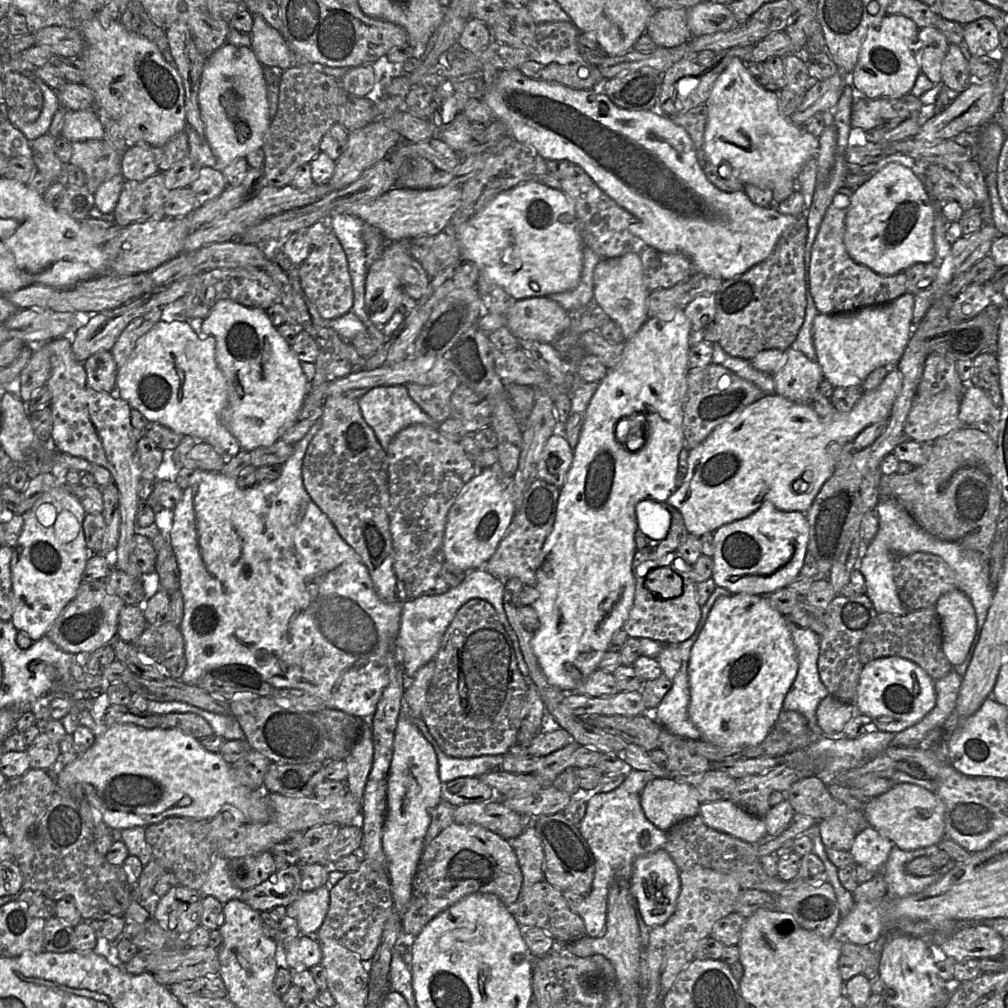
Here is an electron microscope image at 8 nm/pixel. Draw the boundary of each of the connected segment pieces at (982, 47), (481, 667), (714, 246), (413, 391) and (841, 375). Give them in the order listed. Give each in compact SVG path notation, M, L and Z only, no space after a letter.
M987 17L964 26L964 41L970 55L987 55L1000 47L998 26Z
M472 598L458 609L444 633L435 656L434 674L422 719L440 749L448 756L504 756L517 742L529 683L518 668L512 641L499 621L494 607L484 599Z
M508 69L499 71L496 83L489 89L485 89L481 100L492 111L495 120L500 120L507 126L508 134L513 139L533 148L545 160L567 160L580 166L607 196L637 219L635 224L629 226L632 234L641 239L647 246L658 251L687 256L692 262L695 273L703 273L723 280L743 274L764 261L772 253L782 233L797 219L796 216L780 213L776 205L761 207L754 204L743 190L726 192L718 189L706 178L696 157L694 144L683 127L675 124L669 116L663 115L657 110L620 108L607 97L601 86L584 90L575 89L557 82L532 79L517 69Z
M452 374L435 385L423 386L417 383L408 383L406 388L416 404L440 424L451 416L451 397L459 384L458 376Z
M906 292L892 302L863 306L851 311L818 313L813 322L813 344L816 361L821 366L824 378L835 388L862 384L876 368L885 367L887 372L901 359L910 339L913 325L914 295Z

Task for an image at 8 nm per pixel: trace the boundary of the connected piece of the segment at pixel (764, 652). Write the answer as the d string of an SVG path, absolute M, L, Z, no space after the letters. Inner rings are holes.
M748 594L720 596L691 648L688 663L689 718L702 738L714 746L724 748L756 746L764 741L775 726L797 670L796 648L786 618L769 605L765 596Z

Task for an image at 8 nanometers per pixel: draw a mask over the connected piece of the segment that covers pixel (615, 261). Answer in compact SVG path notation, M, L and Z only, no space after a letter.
M630 252L616 258L602 259L594 268L593 284L596 309L621 327L625 340L633 338L649 318L647 299L651 292L643 281L639 255Z

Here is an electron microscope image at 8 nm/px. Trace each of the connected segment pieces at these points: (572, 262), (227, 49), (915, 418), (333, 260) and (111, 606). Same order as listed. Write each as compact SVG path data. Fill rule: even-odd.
M538 181L521 183L511 189L499 193L480 212L457 228L455 236L459 241L462 256L466 256L472 260L478 267L479 274L483 274L495 284L503 288L514 299L523 300L536 297L548 297L552 294L573 290L580 282L583 269L583 242L578 230L578 218L574 204L569 204L565 195L560 190L550 188ZM562 214L569 214L571 216L571 222L562 223L559 220Z
M226 43L207 56L202 70L198 101L205 139L223 171L234 160L263 148L264 137L272 119L267 97L264 66L251 47Z
M950 390L941 391L927 399L917 398L915 394L914 403L907 415L903 426L904 437L917 442L933 442L951 431L962 428L964 425L959 419L959 408L962 397L956 395Z
M328 228L326 243L310 251L299 265L298 275L305 297L316 307L324 320L339 318L353 307L353 287L345 253L335 234Z
M104 579L81 582L76 596L62 610L46 635L67 653L90 653L101 645L111 643L116 636L119 612L124 605L120 597L109 591Z

